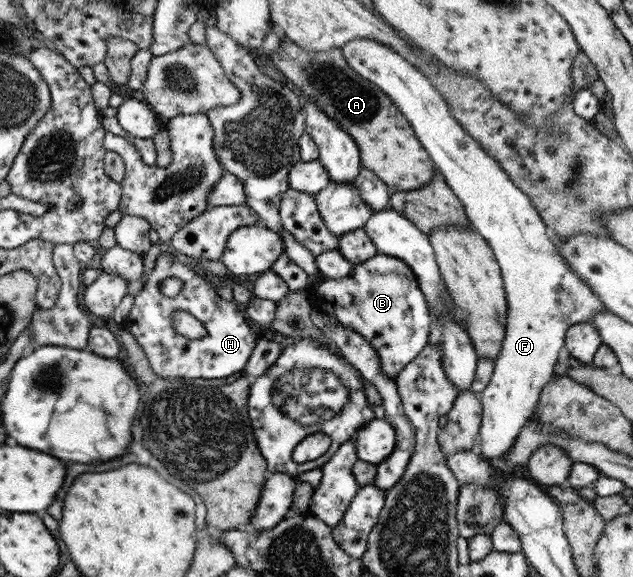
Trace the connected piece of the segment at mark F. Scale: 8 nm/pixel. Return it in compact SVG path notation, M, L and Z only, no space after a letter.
M354 39L341 48L347 65L360 77L378 86L407 118L417 139L436 165L446 184L459 197L472 228L491 246L500 266L507 297L507 323L501 352L495 360L493 376L481 392L482 421L479 431L481 457L486 461L503 458L517 440L517 434L534 416L534 408L540 400L541 389L554 376L553 368L563 348L570 326L591 322L599 314L609 312L593 289L571 269L565 257L559 253L557 242L543 222L532 200L511 183L498 162L482 146L469 136L463 126L453 119L449 108L438 94L437 88L415 66L406 62L400 54L372 39Z

